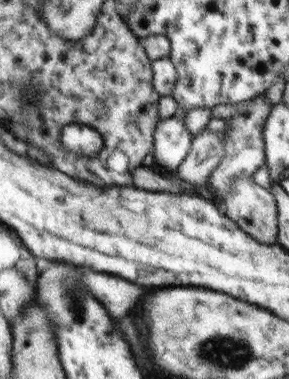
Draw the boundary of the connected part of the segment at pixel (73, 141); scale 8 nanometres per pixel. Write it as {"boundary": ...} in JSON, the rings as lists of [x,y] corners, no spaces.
{"boundary":[[[70,124],[61,129],[59,142],[76,155],[98,155],[103,148],[103,137],[92,127]]]}

